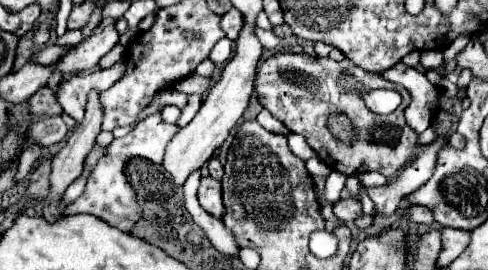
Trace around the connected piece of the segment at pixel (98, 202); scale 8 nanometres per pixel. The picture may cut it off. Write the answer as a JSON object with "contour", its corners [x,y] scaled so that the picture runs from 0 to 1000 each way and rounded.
{"contour":[[[320,415],[320,422],[307,422],[303,437],[295,437],[291,452],[283,452],[279,474],[266,496],[258,496],[254,511],[234,511],[234,526],[221,541],[217,578],[209,578],[205,600],[197,607],[197,622],[184,637],[172,719],[156,748],[135,763],[131,793],[164,793],[164,785],[193,793],[201,807],[213,807],[213,822],[221,822],[225,837],[238,837],[254,859],[266,859],[275,822],[287,807],[287,763],[279,748],[279,711],[270,704],[270,689],[254,659],[250,622],[266,585],[279,585],[279,578],[330,607],[340,533],[365,496],[365,481],[369,481],[369,467],[336,452],[332,422]]]}

